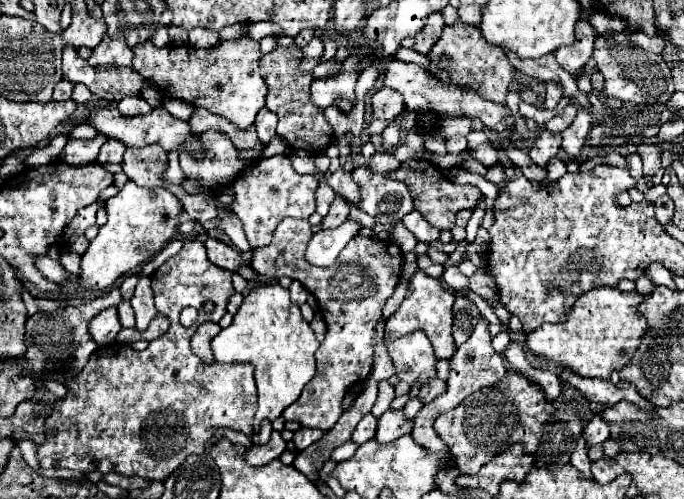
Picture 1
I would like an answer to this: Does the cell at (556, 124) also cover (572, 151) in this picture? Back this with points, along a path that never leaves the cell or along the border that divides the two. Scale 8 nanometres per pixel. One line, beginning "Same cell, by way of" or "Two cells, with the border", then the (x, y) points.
Two cells, with the border (561, 134), (563, 131), (565, 131), (565, 129), (567, 129), (567, 127), (569, 127), (569, 125), (571, 125), (571, 123), (573, 123), (579, 109)

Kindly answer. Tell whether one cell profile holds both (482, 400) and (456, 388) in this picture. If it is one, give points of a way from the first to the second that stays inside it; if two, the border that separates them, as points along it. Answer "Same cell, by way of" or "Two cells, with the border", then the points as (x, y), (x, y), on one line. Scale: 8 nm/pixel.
Two cells, with the border (435, 422), (439, 415), (454, 409), (461, 401), (469, 398), (473, 393), (485, 387), (496, 385), (503, 379), (508, 370)

